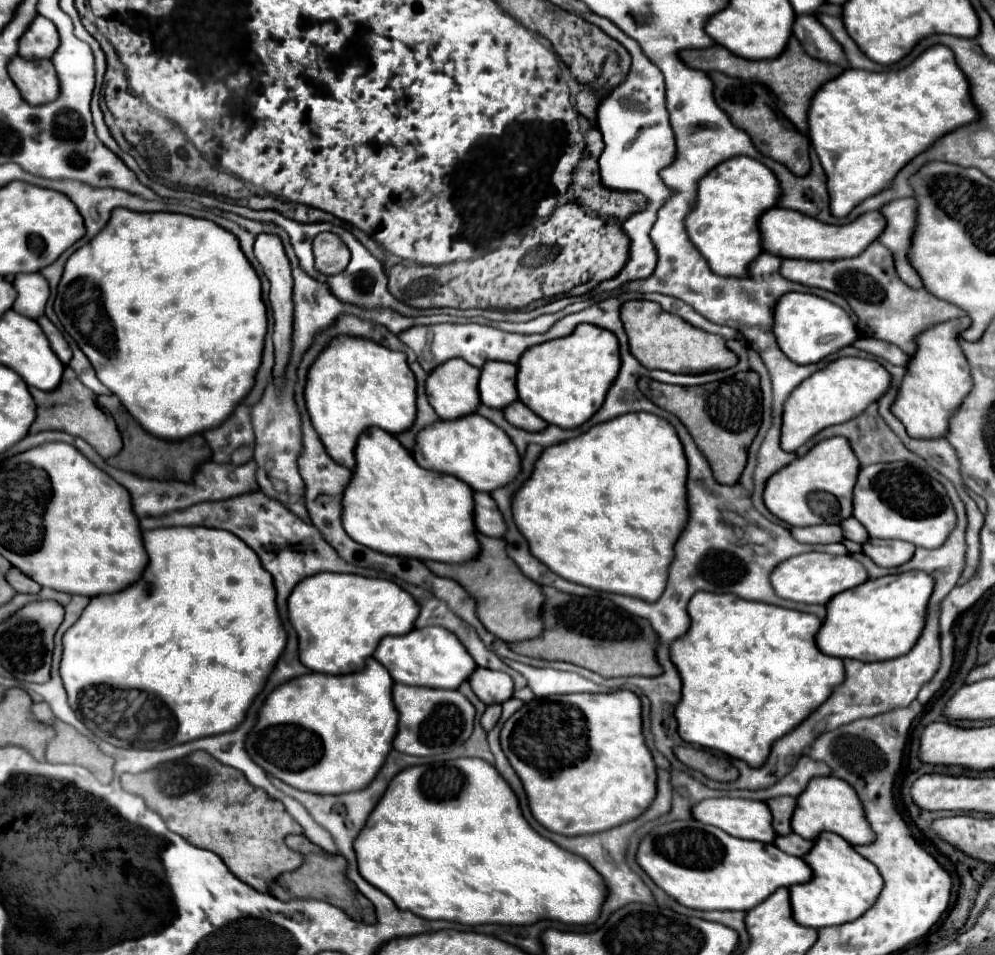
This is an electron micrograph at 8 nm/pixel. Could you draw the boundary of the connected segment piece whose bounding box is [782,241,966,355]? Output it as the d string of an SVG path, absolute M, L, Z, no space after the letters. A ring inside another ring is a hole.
M874 241L866 251L862 251L862 255L856 255L854 259L836 259L834 263L806 263L804 259L784 259L782 275L790 281L798 281L808 287L828 289L842 295L858 317L856 327L860 335L876 337L898 345L908 355L914 353L918 333L936 323L966 315L960 307L936 299L926 289L914 291L906 283L902 283L894 269L890 251L886 251L880 241Z

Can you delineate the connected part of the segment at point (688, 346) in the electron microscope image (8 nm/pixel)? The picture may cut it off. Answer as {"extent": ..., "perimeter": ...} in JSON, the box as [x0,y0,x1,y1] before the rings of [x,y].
{"extent":[620,301,738,373],"perimeter":[[[626,301],[620,307],[620,317],[628,333],[630,353],[646,369],[662,369],[670,373],[706,373],[728,369],[738,363],[738,357],[726,347],[720,335],[710,335],[702,329],[692,327],[678,315],[662,311],[658,303],[652,301]]]}

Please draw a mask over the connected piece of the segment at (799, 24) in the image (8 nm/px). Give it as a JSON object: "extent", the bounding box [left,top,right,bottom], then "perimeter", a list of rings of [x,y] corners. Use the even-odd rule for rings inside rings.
{"extent":[792,15,848,67],"perimeter":[[[796,15],[792,33],[798,37],[802,47],[808,55],[816,59],[826,59],[828,63],[838,63],[842,67],[848,67],[846,57],[842,55],[842,47],[834,43],[832,35],[818,23],[814,15]]]}

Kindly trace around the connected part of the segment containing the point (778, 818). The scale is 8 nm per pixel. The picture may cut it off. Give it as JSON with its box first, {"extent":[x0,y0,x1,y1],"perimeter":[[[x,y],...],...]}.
{"extent":[766,797,796,835],"perimeter":[[[776,797],[776,799],[770,799],[766,803],[768,803],[770,813],[772,813],[774,831],[778,835],[792,833],[790,819],[792,819],[792,813],[794,813],[794,807],[796,807],[796,799],[794,797]]]}

